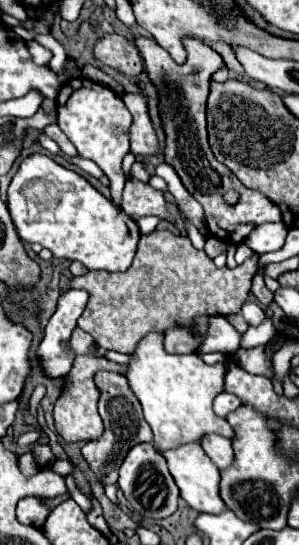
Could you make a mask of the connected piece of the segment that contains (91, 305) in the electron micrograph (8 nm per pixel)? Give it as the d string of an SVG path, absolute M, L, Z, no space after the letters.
M153 230L147 236L141 236L137 254L133 258L133 264L127 272L105 272L105 270L91 270L85 276L73 278L71 288L83 288L91 292L91 298L79 318L79 328L89 332L93 340L103 350L115 350L115 352L135 352L135 346L149 334L149 332L161 332L165 334L171 328L189 328L191 334L199 336L195 330L195 318L199 316L227 316L237 314L251 290L251 278L257 272L257 258L255 254L245 264L238 265L235 270L229 268L215 268L213 260L205 254L204 250L195 250L189 238L177 236L169 230Z

